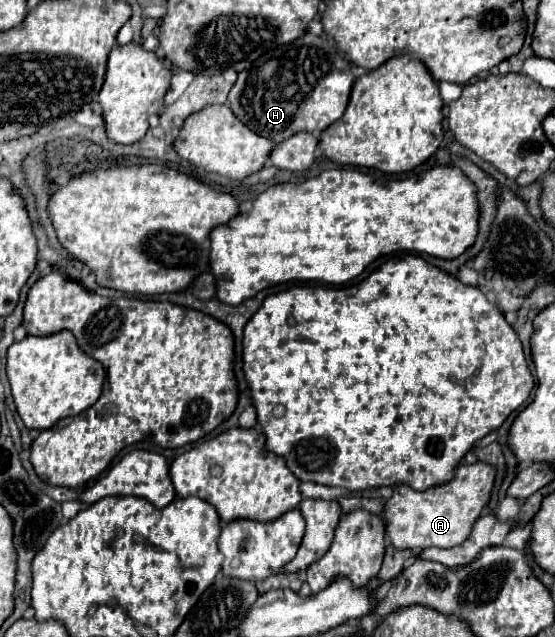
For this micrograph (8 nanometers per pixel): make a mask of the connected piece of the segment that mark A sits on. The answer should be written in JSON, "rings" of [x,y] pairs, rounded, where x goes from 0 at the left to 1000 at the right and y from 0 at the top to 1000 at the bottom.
{"rings":[[[856,725],[845,732],[827,732],[816,750],[802,760],[777,763],[769,772],[751,772],[733,760],[708,763],[705,782],[690,794],[694,838],[701,851],[719,863],[748,860],[816,860],[827,857],[849,835],[849,826],[863,813],[863,804],[881,785],[885,763],[892,754],[892,738],[881,728]]]}

